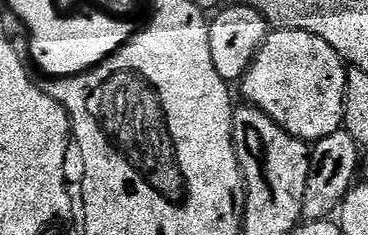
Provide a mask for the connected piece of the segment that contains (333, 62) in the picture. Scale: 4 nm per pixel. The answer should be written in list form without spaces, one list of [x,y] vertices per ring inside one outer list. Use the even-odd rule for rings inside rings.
[[[278,29],[269,32],[262,43],[258,55],[252,60],[252,66],[242,78],[244,97],[249,106],[262,110],[278,127],[282,127],[299,141],[315,143],[326,135],[341,132],[344,124],[344,96],[346,95],[346,79],[348,69],[346,62],[318,35],[310,31],[294,31],[293,29]]]

